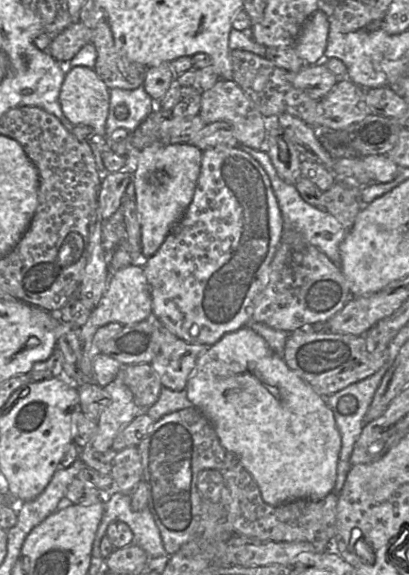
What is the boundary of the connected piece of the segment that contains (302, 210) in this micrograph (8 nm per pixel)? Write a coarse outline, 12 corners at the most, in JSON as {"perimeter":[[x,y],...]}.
{"perimeter":[[241,143],[267,173],[284,230],[339,265],[347,230],[277,174],[266,150]]}

